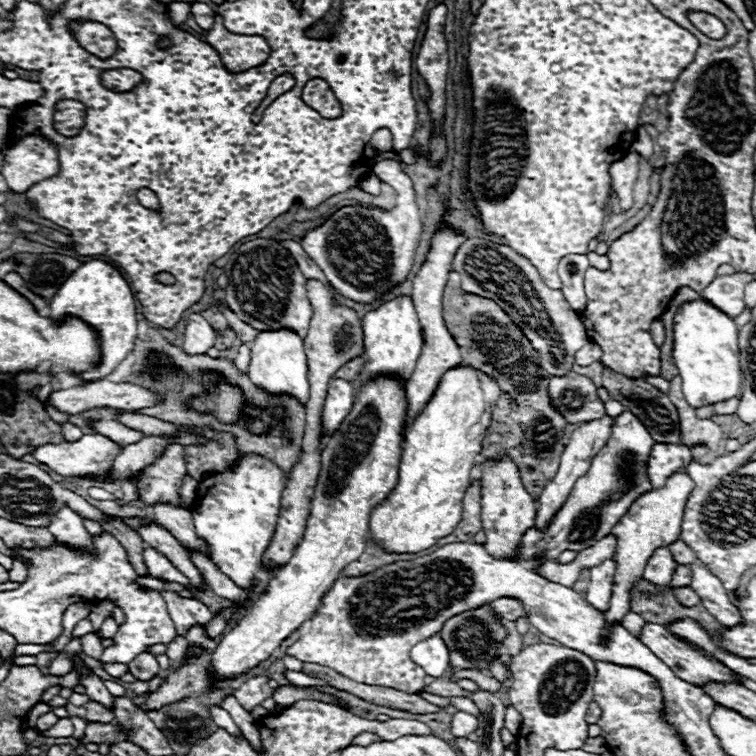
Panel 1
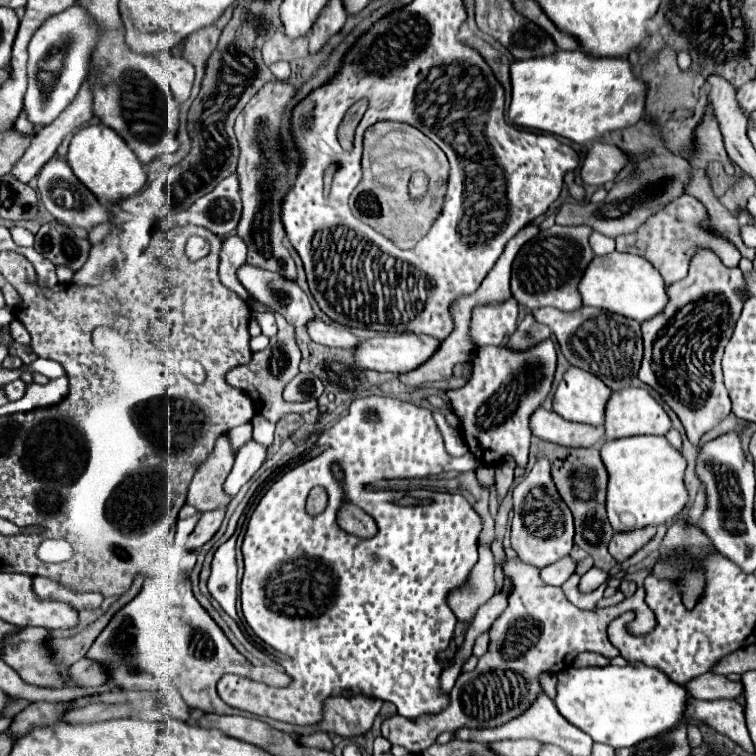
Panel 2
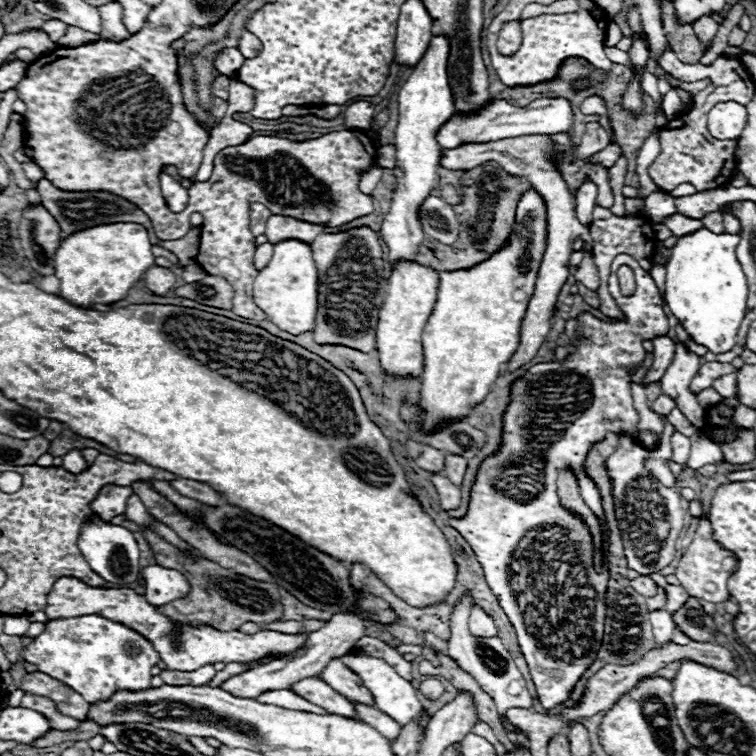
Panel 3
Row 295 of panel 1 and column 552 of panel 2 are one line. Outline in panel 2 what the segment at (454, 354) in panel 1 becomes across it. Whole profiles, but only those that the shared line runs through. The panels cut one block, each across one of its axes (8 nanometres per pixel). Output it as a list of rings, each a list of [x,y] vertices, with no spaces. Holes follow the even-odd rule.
[[[538,408],[530,418],[530,430],[536,438],[560,444],[560,446],[576,446],[576,448],[590,448],[604,436],[604,426],[590,426],[568,422],[556,412],[548,412]]]

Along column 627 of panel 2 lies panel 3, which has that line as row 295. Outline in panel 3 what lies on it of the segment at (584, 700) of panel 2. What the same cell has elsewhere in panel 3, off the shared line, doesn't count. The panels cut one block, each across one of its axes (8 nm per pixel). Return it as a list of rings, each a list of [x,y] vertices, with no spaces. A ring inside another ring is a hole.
[[[702,228],[678,238],[666,264],[666,304],[688,336],[712,354],[730,352],[746,310],[746,276],[736,260],[740,234],[714,234]]]

